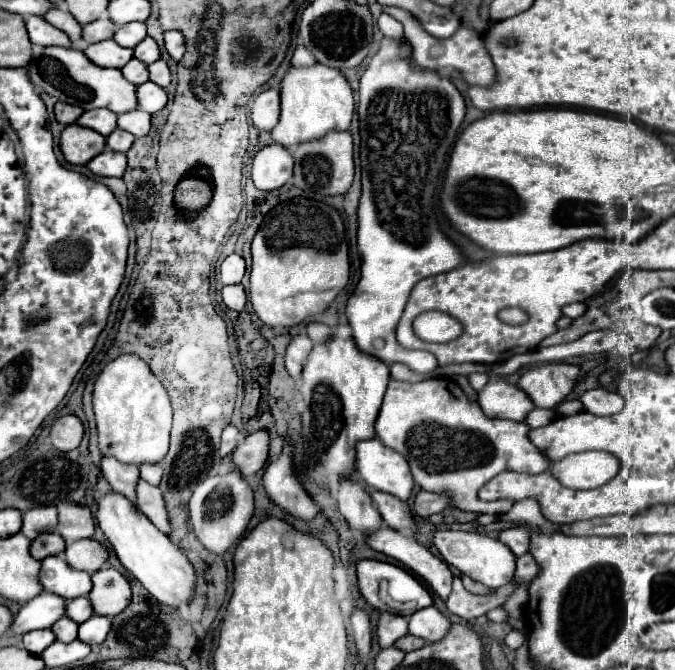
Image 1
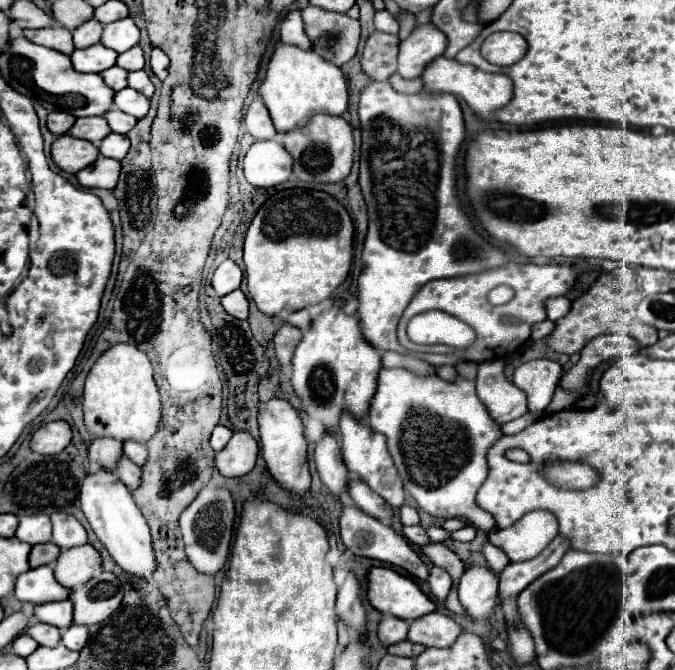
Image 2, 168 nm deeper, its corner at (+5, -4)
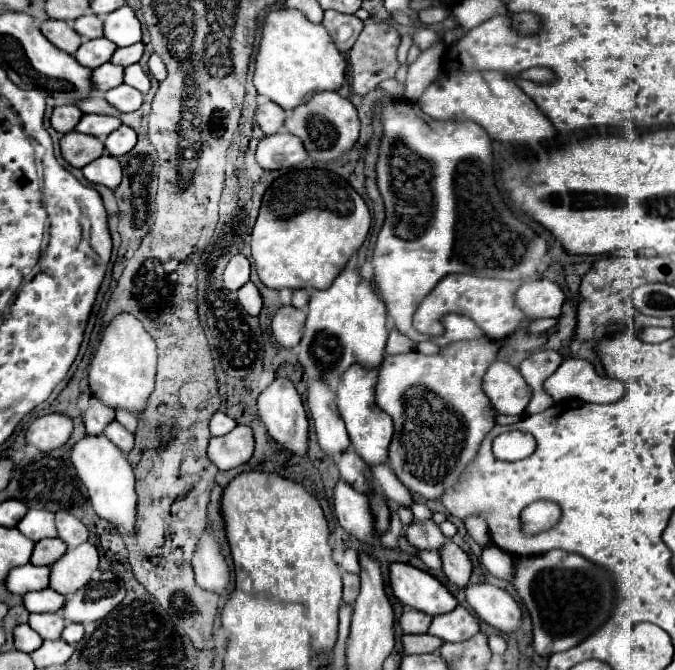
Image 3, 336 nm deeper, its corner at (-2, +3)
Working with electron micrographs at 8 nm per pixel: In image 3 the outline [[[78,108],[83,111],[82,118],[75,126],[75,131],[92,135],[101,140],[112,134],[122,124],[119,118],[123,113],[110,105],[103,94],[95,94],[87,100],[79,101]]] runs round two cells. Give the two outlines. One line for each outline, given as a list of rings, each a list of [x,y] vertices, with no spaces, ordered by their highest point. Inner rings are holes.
[[[95,94],[93,97],[89,97],[87,100],[79,101],[78,108],[83,111],[83,113],[96,113],[99,115],[111,115],[116,117],[121,117],[123,113],[121,110],[116,109],[114,105],[110,105],[103,94]]]
[[[83,113],[79,123],[75,126],[75,131],[104,141],[105,137],[112,134],[112,131],[118,129],[120,125],[123,125],[122,120],[116,116]]]

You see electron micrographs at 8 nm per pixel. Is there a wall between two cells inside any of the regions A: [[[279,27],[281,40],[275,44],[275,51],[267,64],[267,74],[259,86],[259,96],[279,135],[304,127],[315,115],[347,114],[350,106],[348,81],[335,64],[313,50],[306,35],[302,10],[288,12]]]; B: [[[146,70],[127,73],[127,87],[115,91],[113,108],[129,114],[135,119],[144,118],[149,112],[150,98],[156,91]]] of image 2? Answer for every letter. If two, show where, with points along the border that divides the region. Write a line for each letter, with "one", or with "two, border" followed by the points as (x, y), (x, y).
A: two, border (280, 41), (293, 43), (303, 49), (309, 49), (311, 46)
B: two, border (127, 87), (137, 89), (149, 99)

